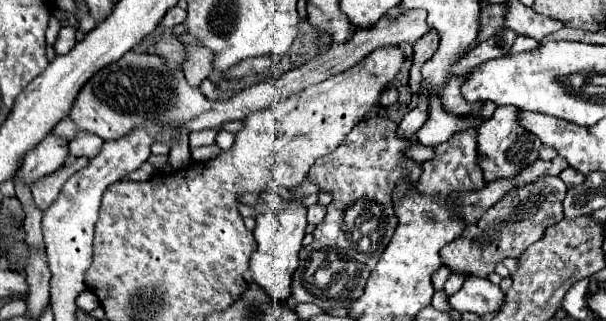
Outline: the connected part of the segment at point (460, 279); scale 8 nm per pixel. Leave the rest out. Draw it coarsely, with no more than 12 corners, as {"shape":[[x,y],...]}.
{"shape":[[451,274],[444,284],[445,293],[459,291],[467,276]]}

